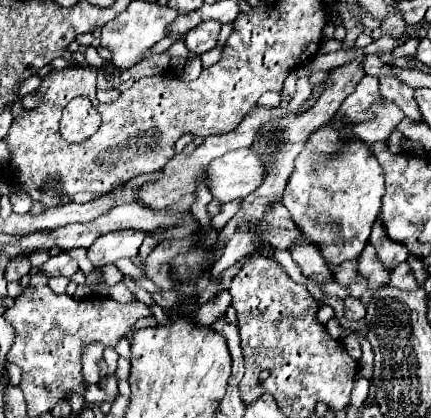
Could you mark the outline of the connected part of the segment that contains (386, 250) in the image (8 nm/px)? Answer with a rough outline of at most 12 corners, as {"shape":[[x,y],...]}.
{"shape":[[379,219],[369,241],[383,267],[393,269],[409,257],[403,245],[385,237]]}

